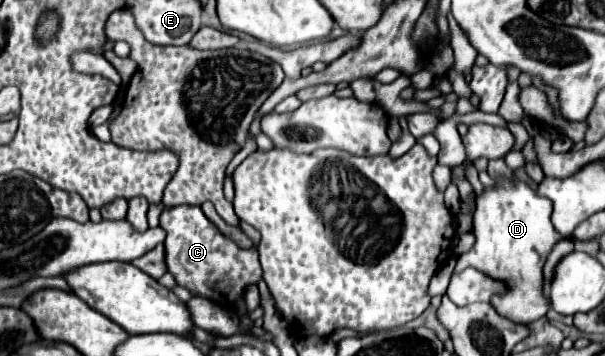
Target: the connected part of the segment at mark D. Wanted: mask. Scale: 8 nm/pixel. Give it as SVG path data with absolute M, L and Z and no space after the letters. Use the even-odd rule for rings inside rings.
M498 177L492 187L484 187L482 195L476 199L474 211L474 247L458 257L454 273L464 271L466 267L476 267L490 277L498 277L510 285L506 297L496 297L492 305L504 317L510 317L516 323L532 323L544 317L550 309L550 301L542 297L542 267L552 251L552 247L568 239L560 235L552 225L552 203L546 197L540 197L534 187L516 177Z

